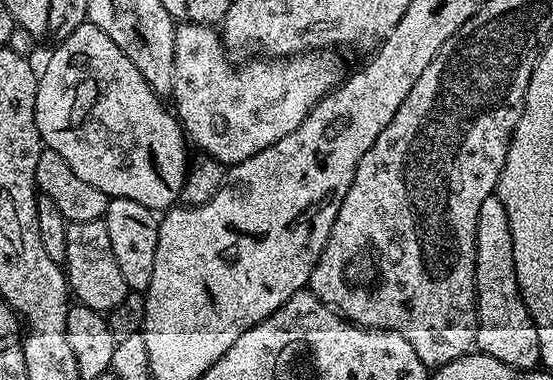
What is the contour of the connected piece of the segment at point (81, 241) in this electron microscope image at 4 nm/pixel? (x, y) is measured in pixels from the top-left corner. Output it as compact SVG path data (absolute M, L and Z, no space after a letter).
M105 219L92 222L67 223L68 250L64 271L66 282L73 299L92 310L109 314L120 302L124 302L128 291L116 254L112 254L112 242L108 239L108 226Z

